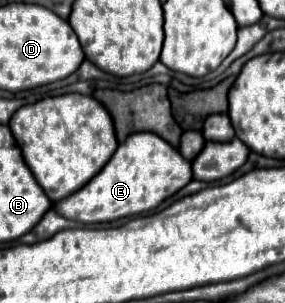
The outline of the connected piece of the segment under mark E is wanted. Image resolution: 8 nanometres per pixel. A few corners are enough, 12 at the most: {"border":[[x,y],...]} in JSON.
{"border":[[133,133],[57,211],[107,223],[157,209],[193,179],[155,133]]}

